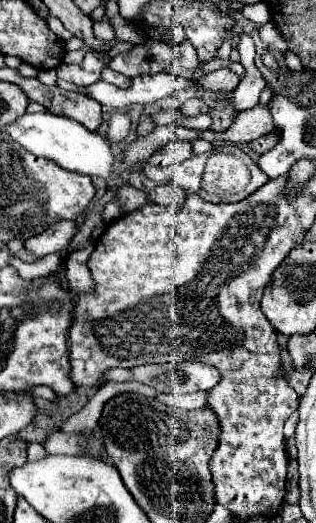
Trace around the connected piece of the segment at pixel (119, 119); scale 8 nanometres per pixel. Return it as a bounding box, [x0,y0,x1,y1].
[107,113,131,143]

